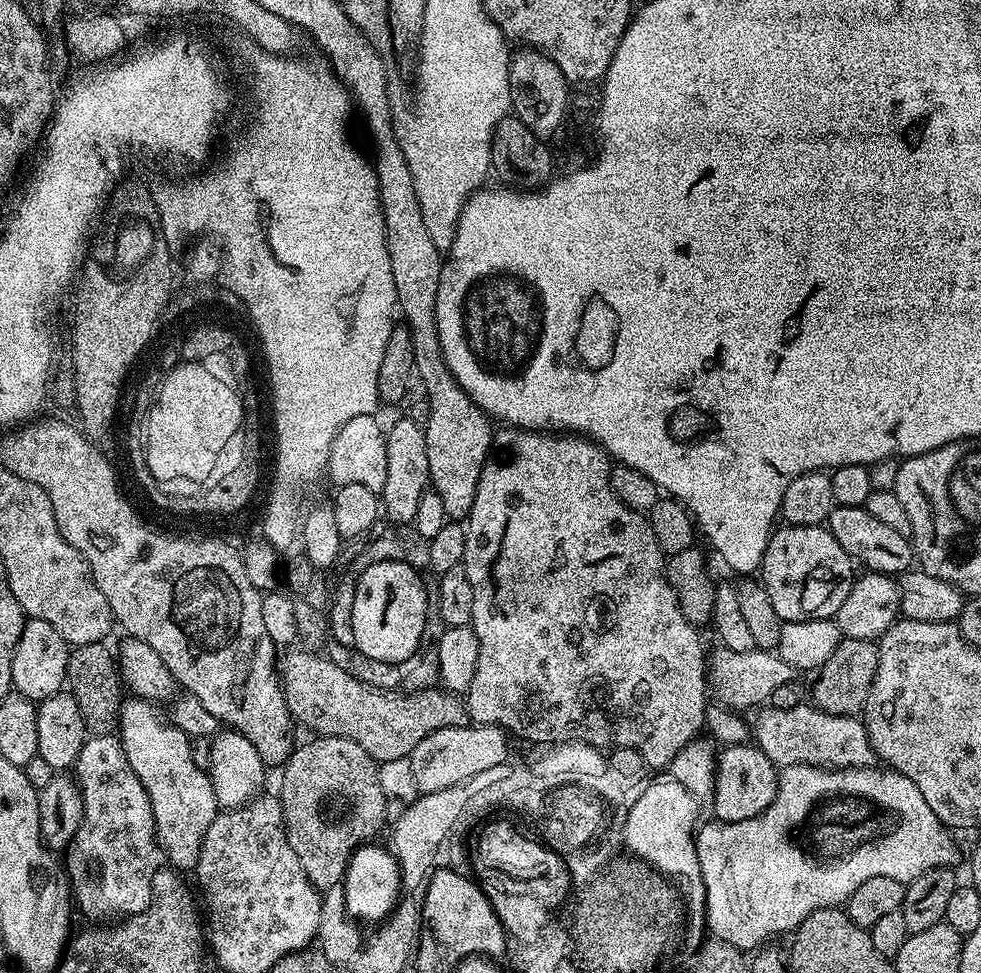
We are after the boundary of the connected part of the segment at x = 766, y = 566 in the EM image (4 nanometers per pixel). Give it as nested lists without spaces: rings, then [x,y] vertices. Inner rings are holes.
[[[784,524],[773,531],[768,539],[766,554],[760,564],[758,573],[766,594],[770,594],[770,603],[774,605],[774,614],[778,614],[781,622],[790,620],[830,620],[835,617],[838,606],[846,602],[846,594],[850,594],[854,579],[854,561],[842,550],[838,538],[829,532],[827,527],[815,524],[814,526],[794,526]]]

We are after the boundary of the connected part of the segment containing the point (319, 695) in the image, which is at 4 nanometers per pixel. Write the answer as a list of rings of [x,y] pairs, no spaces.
[[[288,650],[283,653],[282,659],[278,664],[278,671],[280,673],[280,684],[284,687],[284,697],[286,698],[286,706],[290,710],[293,721],[297,725],[305,724],[309,728],[309,733],[316,736],[333,736],[334,738],[350,738],[354,742],[358,742],[358,746],[362,746],[362,750],[366,750],[366,754],[370,754],[373,760],[377,762],[383,762],[383,760],[400,760],[403,761],[414,750],[414,746],[418,746],[418,742],[422,742],[422,738],[426,738],[430,734],[434,734],[434,730],[442,730],[443,728],[458,728],[465,723],[466,720],[466,704],[463,699],[455,692],[449,692],[447,688],[443,686],[433,686],[422,688],[417,692],[409,692],[407,694],[401,691],[384,691],[381,688],[375,688],[374,686],[366,685],[365,682],[360,682],[356,678],[352,678],[350,674],[334,663],[329,658],[325,658],[323,655],[311,656],[308,652],[292,652],[296,650]]]

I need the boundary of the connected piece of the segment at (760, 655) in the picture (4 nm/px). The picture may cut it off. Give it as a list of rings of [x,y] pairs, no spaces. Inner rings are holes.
[[[717,647],[717,652],[711,653],[710,659],[706,664],[706,675],[708,686],[713,697],[721,700],[723,707],[728,710],[742,710],[740,708],[756,708],[767,705],[772,699],[774,690],[778,686],[784,686],[786,682],[796,680],[798,676],[797,669],[790,666],[790,662],[782,662],[779,655],[772,650],[753,650],[751,652],[735,652],[729,648]]]

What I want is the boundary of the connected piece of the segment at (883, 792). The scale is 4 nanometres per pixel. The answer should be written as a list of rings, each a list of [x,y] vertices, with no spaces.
[[[791,764],[788,768],[780,768],[776,781],[776,797],[762,814],[754,818],[746,818],[746,822],[711,822],[701,823],[695,833],[696,853],[698,854],[698,866],[702,870],[702,882],[706,894],[706,906],[708,907],[707,931],[715,939],[722,942],[730,942],[730,946],[741,950],[756,950],[761,947],[763,940],[776,936],[779,932],[795,933],[797,926],[807,916],[814,914],[819,908],[835,908],[843,905],[870,878],[894,878],[898,882],[908,885],[914,878],[926,874],[926,870],[935,868],[947,868],[955,865],[956,844],[952,841],[953,833],[944,827],[944,824],[926,806],[926,798],[918,791],[918,786],[910,782],[901,772],[885,770],[883,767],[869,766],[866,768],[816,768],[812,764]]]

